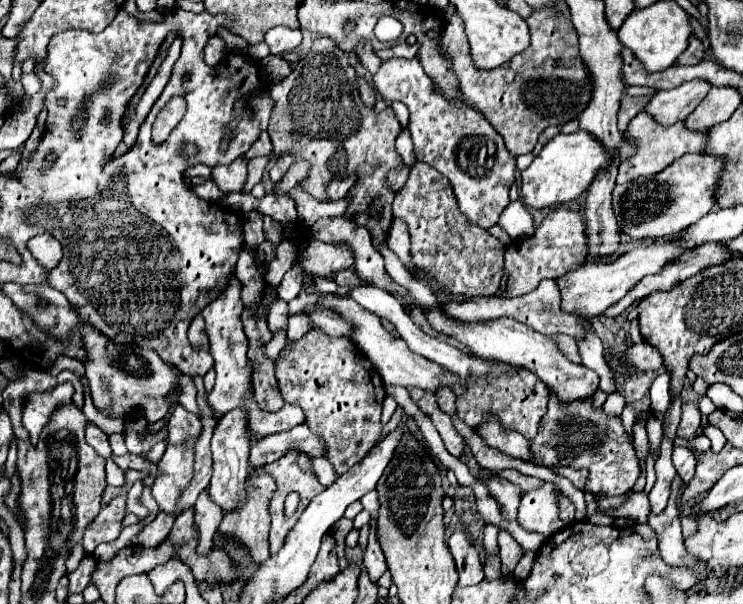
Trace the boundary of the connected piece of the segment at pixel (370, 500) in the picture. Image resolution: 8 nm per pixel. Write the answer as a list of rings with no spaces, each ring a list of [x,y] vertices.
[[[373,490],[373,492],[367,493],[364,496],[364,499],[362,499],[361,503],[364,510],[369,512],[372,516],[376,515],[380,508],[380,502],[377,491]]]

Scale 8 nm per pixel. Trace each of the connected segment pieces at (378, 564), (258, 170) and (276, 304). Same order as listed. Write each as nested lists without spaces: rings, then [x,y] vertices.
[[[371,518],[371,532],[369,532],[369,536],[373,536],[373,542],[369,542],[369,546],[367,546],[367,550],[365,550],[363,564],[367,566],[371,580],[377,582],[377,580],[385,574],[387,564],[385,564],[383,550],[381,550],[379,542],[377,542],[377,522],[375,522],[375,518]]]
[[[261,156],[261,158],[249,160],[249,178],[245,184],[245,192],[249,192],[261,180],[261,174],[263,174],[265,166],[269,164],[269,160],[271,160],[271,156]]]
[[[267,288],[273,294],[273,304],[269,310],[269,330],[275,334],[287,330],[287,302],[277,298],[277,288]]]

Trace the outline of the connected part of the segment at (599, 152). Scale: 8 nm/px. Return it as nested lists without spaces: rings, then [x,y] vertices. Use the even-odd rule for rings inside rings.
[[[589,132],[553,136],[527,166],[521,170],[521,200],[529,208],[553,208],[561,202],[579,198],[593,182],[595,172],[607,168],[607,152]]]

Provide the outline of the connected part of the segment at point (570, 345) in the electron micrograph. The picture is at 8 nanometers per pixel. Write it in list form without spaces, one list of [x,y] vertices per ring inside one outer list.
[[[557,334],[555,340],[557,340],[559,348],[563,350],[563,354],[565,354],[573,364],[581,364],[581,354],[579,354],[577,342],[575,342],[571,336],[561,336],[561,334]]]

